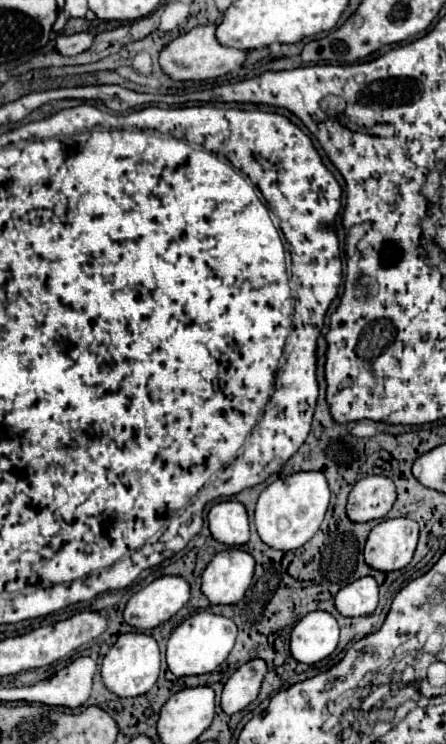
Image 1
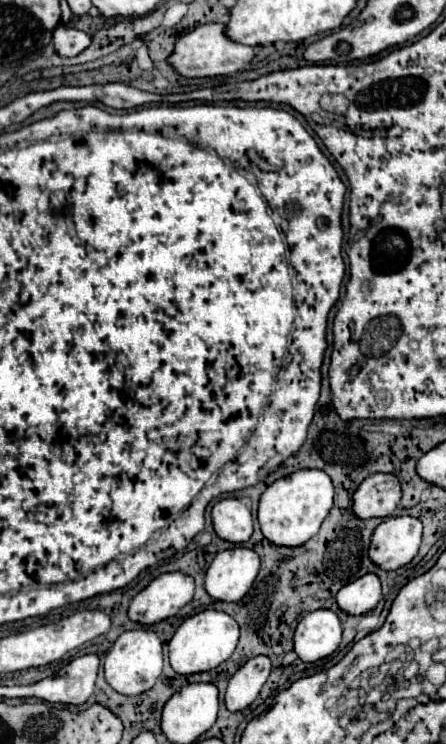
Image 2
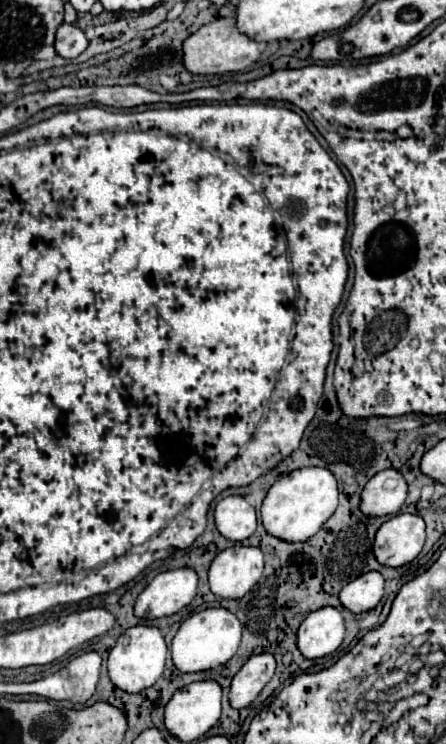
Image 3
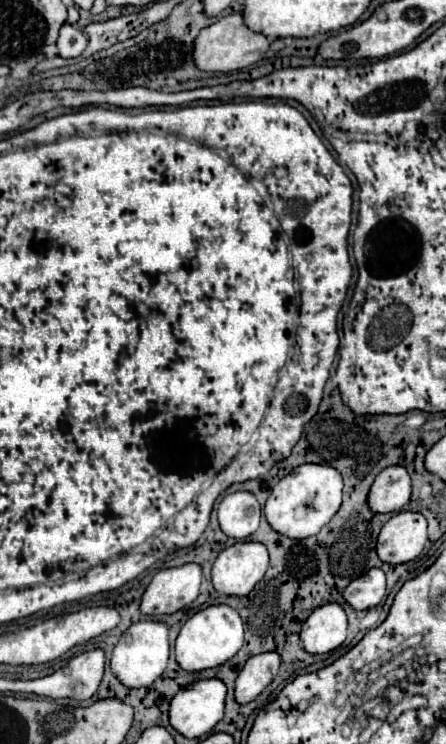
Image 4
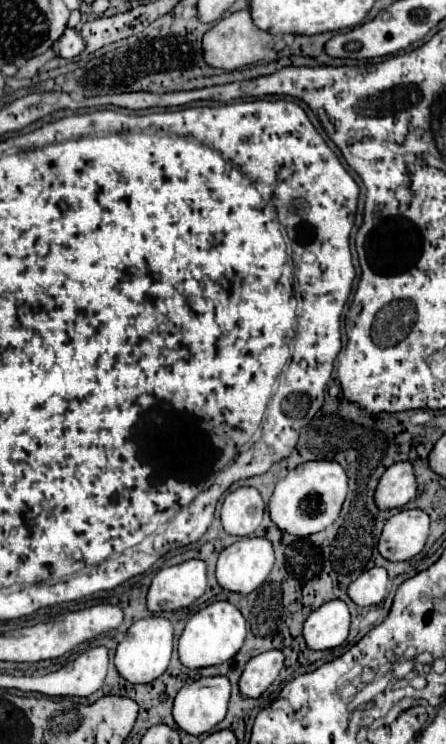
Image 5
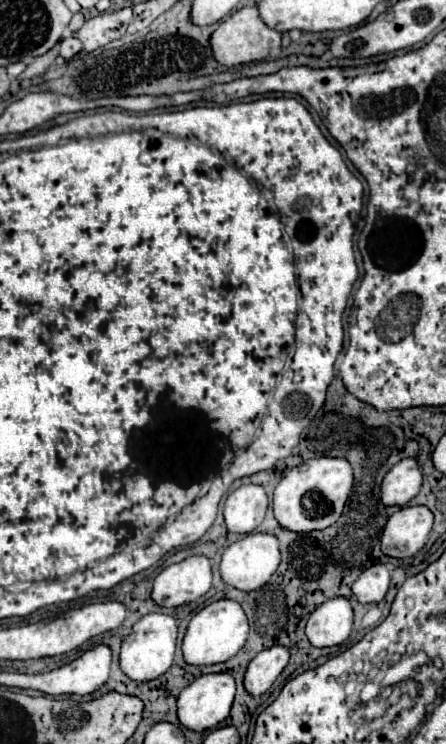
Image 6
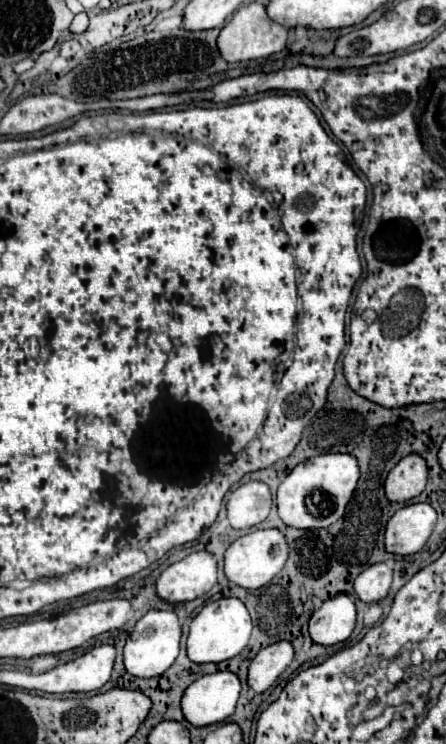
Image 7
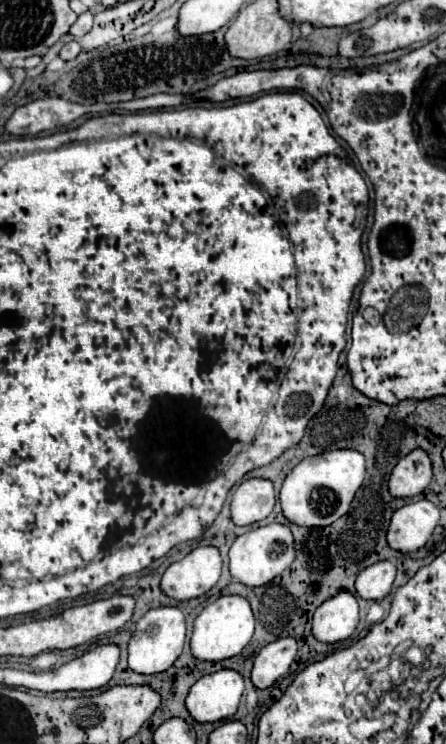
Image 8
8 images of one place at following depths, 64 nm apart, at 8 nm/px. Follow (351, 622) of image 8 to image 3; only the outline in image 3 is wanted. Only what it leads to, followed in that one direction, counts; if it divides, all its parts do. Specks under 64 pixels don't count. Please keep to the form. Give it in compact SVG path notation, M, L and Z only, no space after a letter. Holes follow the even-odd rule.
M324 606L310 612L298 630L298 648L306 658L322 658L344 640L344 618L340 610Z

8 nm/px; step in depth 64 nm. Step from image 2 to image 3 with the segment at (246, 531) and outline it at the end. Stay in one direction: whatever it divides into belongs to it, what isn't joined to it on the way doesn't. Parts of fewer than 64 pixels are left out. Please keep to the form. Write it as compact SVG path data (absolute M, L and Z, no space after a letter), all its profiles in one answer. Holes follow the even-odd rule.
M226 496L216 506L218 532L228 538L242 542L256 530L256 508L246 502L244 496Z

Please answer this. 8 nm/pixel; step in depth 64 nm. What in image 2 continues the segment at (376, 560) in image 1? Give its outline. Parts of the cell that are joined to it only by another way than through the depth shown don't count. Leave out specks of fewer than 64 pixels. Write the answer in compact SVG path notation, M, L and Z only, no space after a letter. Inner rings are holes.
M396 516L384 520L372 536L370 558L382 570L398 570L406 566L420 550L422 522L412 516Z

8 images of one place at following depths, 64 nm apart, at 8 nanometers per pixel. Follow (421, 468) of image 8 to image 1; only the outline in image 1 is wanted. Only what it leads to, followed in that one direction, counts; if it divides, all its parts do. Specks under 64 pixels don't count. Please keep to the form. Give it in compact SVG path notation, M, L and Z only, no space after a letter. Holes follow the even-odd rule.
M364 476L360 482L354 484L348 496L346 512L348 512L348 518L354 522L368 522L372 518L384 518L390 512L394 502L396 502L396 486L388 476Z

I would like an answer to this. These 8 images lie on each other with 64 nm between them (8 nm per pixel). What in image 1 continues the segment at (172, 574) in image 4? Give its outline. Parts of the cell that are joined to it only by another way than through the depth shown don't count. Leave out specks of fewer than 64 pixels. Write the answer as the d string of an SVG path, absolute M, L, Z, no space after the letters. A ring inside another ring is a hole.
M160 576L128 600L124 620L138 630L150 630L170 620L188 600L190 584L182 576Z

